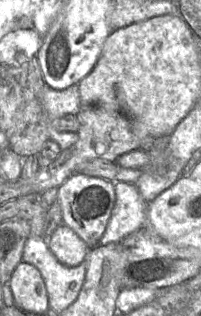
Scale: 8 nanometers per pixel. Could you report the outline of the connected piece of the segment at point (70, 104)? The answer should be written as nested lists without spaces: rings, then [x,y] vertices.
[[[77,84],[62,90],[55,90],[45,85],[41,101],[50,119],[57,119],[66,114],[77,114],[81,108]]]

